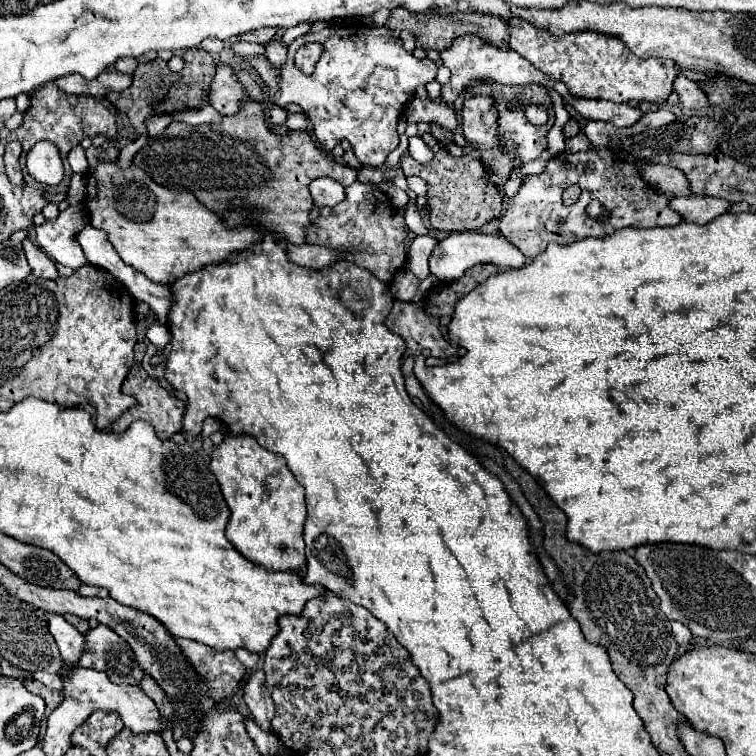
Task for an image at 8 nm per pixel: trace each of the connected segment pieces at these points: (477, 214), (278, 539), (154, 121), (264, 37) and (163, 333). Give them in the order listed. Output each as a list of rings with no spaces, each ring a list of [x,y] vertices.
[[[447,152],[447,158],[441,156],[443,154],[437,154],[437,158],[426,165],[419,164],[408,154],[401,158],[401,168],[406,177],[419,176],[427,182],[431,226],[445,232],[463,232],[477,230],[483,224],[495,220],[503,210],[503,198],[497,192],[497,188],[487,186],[481,162],[473,154],[455,158]]]
[[[227,436],[211,454],[211,470],[219,480],[223,498],[231,510],[225,536],[231,544],[253,564],[265,570],[305,570],[305,542],[303,542],[303,522],[305,522],[305,498],[303,488],[289,472],[285,460],[265,448],[261,448],[249,436]]]
[[[153,116],[147,120],[147,132],[149,136],[157,136],[159,132],[163,132],[169,124],[173,122],[173,116]]]
[[[263,28],[263,30],[253,30],[253,32],[247,32],[247,34],[241,34],[239,38],[241,38],[241,40],[247,40],[247,42],[267,44],[267,42],[273,40],[275,34],[277,34],[277,28]]]
[[[149,326],[147,338],[153,344],[157,344],[157,346],[167,348],[167,344],[169,344],[169,330],[167,330],[167,326]]]

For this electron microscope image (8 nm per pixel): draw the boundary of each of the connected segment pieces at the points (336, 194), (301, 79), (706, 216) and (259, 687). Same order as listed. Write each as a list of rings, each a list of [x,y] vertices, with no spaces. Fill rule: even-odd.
[[[317,178],[309,184],[309,190],[311,190],[311,196],[317,206],[331,206],[333,208],[345,196],[343,186],[337,184],[337,180],[333,180],[333,178]]]
[[[359,26],[359,30],[353,28],[329,28],[329,30],[321,30],[321,32],[309,32],[305,36],[299,36],[297,40],[293,40],[289,44],[289,58],[283,70],[275,70],[267,56],[249,56],[249,64],[259,72],[259,76],[267,82],[271,94],[271,102],[285,108],[287,104],[295,102],[299,104],[311,118],[313,122],[313,130],[315,130],[315,138],[321,144],[321,148],[325,150],[333,150],[343,138],[349,140],[355,156],[359,158],[359,162],[363,166],[371,166],[371,168],[383,168],[387,162],[387,156],[399,146],[399,134],[397,134],[397,120],[399,114],[403,112],[405,104],[415,96],[415,88],[421,84],[431,82],[437,76],[437,64],[431,62],[429,58],[415,58],[413,52],[403,48],[403,40],[401,38],[393,38],[389,28],[367,28],[367,26]],[[307,42],[321,42],[325,46],[317,68],[311,76],[303,76],[301,70],[297,70],[297,66],[293,64],[293,56],[297,52],[299,46],[307,44]]]
[[[673,196],[669,206],[687,222],[707,224],[709,220],[725,214],[731,204],[727,200],[709,196]]]
[[[263,670],[251,672],[251,676],[247,678],[245,688],[243,688],[243,700],[247,702],[255,722],[269,732],[271,718],[275,716],[275,708],[273,708],[273,700],[267,692],[267,686],[265,686],[265,672]]]

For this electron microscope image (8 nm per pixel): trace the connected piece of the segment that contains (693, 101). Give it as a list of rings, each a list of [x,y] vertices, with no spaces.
[[[679,74],[673,82],[673,92],[679,94],[679,102],[681,106],[689,108],[689,110],[701,110],[705,106],[709,106],[707,102],[707,96],[701,92],[701,88],[691,82],[689,78],[685,78],[683,74]]]

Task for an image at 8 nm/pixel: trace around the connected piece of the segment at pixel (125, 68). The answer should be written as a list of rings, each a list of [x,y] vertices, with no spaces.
[[[119,58],[115,62],[115,68],[121,70],[123,74],[133,74],[137,70],[137,66],[139,66],[139,60],[137,58]]]

